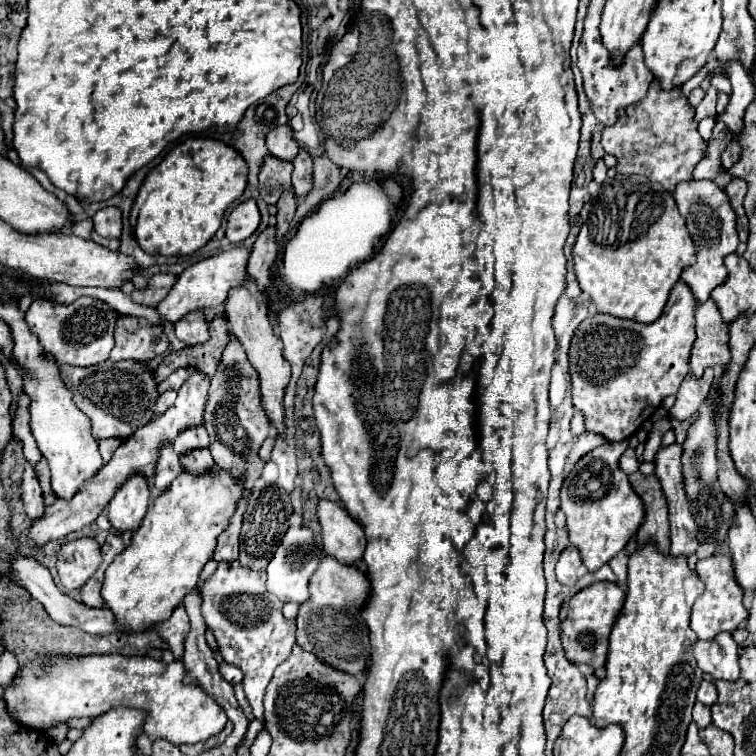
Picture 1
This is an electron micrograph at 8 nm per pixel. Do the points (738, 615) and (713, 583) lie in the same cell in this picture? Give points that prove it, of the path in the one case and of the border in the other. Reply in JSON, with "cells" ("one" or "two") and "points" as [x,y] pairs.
{"cells":"one","points":[[729,603]]}

